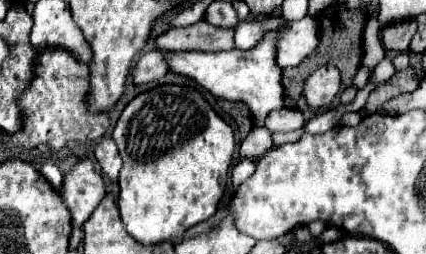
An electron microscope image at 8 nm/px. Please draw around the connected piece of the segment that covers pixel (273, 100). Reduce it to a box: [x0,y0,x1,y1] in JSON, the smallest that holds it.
[169,29,287,127]

